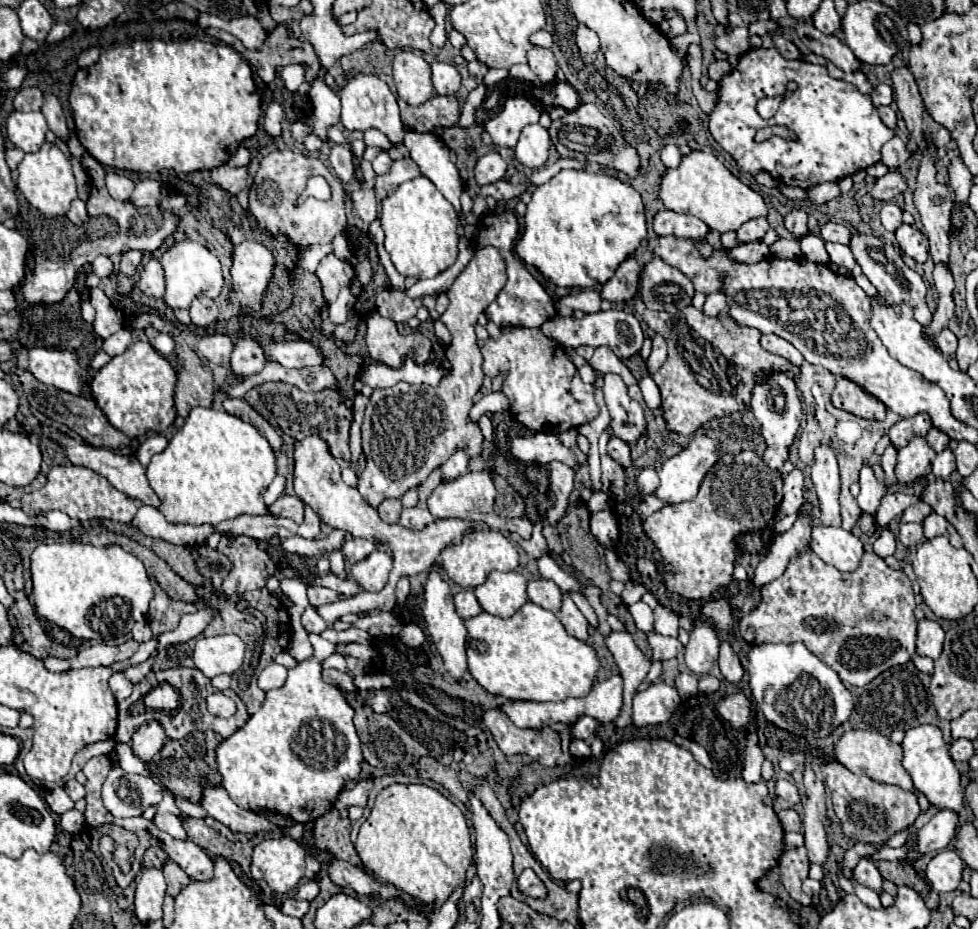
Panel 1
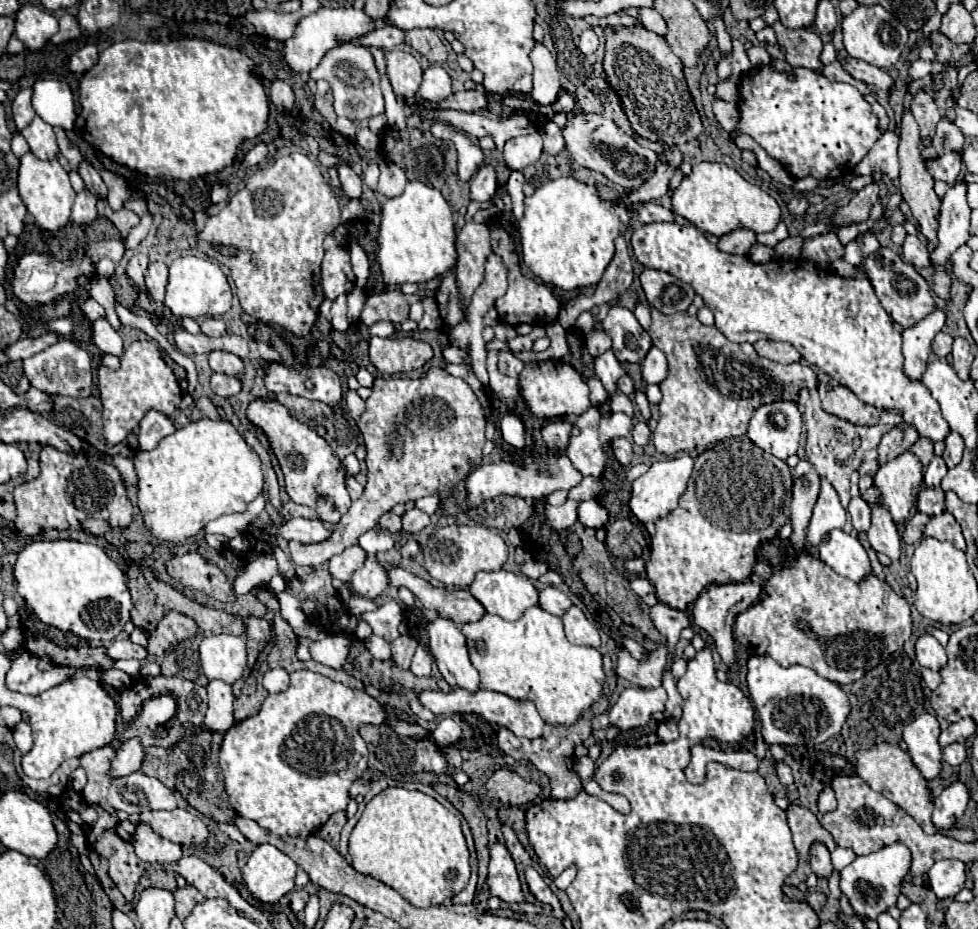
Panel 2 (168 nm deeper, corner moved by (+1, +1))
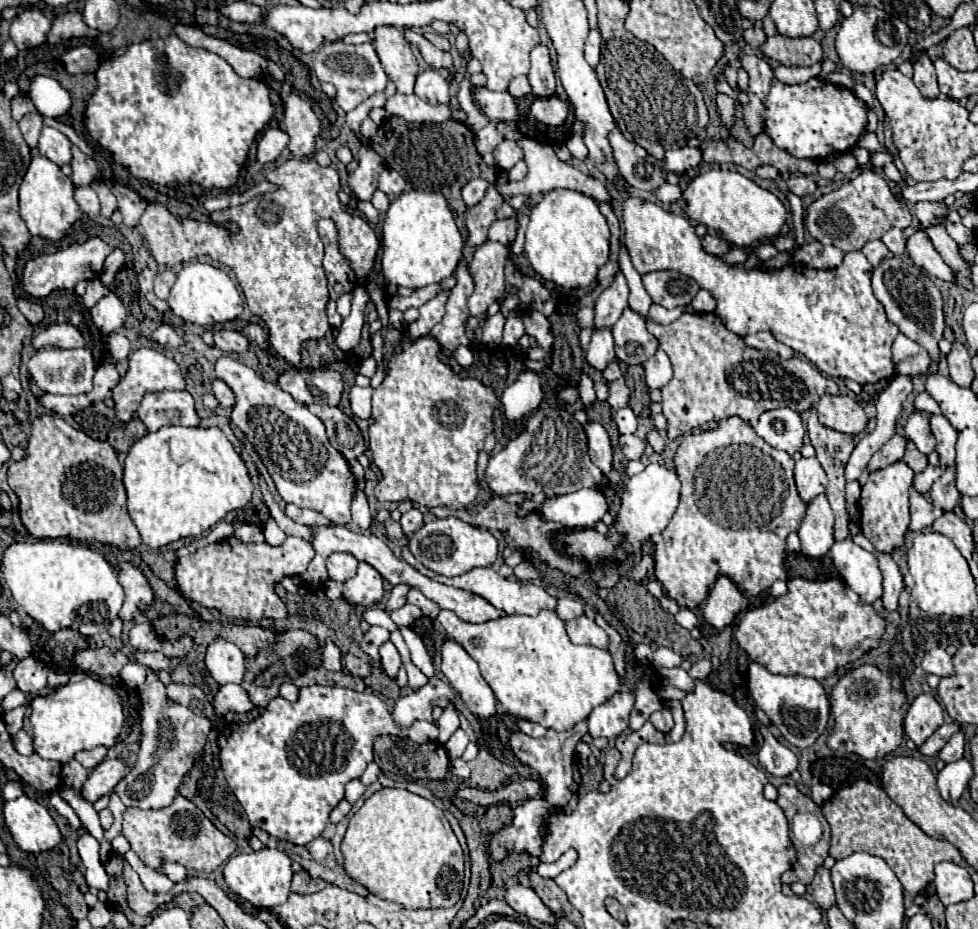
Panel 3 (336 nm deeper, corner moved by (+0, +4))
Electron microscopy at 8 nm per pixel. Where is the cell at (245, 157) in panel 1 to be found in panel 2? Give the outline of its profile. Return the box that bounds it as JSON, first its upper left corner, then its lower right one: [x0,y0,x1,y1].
[243,143,269,167]

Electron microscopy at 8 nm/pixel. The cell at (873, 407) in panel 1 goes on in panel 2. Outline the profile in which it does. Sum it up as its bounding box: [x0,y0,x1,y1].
[823,387,879,425]

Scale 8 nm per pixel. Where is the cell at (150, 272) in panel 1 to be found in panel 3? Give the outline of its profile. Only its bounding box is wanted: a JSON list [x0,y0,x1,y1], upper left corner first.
[154,268,176,300]

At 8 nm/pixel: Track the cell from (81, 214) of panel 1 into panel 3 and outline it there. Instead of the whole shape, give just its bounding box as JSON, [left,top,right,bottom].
[74,186,100,218]

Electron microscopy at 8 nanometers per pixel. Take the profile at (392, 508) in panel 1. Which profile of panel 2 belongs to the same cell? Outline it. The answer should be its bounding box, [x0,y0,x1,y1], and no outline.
[379,511,401,533]

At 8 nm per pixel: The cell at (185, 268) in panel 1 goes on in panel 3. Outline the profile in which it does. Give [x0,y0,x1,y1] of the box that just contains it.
[168,262,242,326]

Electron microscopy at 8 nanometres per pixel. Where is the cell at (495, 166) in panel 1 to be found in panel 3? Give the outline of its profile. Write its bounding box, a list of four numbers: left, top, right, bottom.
[462,178,490,208]

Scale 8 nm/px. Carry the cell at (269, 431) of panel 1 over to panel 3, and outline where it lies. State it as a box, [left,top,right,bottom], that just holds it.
[260,476,312,540]

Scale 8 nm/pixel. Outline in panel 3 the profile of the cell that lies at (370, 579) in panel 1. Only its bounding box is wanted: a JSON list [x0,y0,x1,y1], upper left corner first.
[342,562,384,608]

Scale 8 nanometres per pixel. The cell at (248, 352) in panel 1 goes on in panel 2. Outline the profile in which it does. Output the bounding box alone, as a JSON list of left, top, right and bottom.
[211,373,241,397]

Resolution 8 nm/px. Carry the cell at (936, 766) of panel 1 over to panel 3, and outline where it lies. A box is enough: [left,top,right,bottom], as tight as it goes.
[904,694,944,746]

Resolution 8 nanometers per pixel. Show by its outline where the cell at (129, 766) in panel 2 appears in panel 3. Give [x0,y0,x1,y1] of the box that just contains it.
[82,756,130,802]

